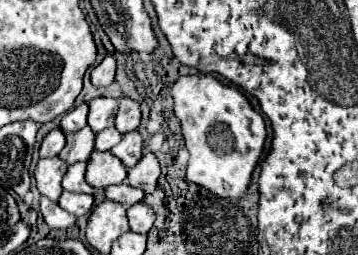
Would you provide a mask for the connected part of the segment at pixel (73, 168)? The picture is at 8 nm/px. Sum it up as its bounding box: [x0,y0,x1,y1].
[63,162,95,194]

